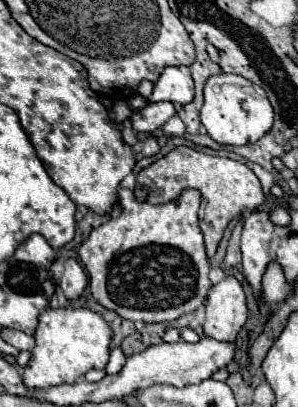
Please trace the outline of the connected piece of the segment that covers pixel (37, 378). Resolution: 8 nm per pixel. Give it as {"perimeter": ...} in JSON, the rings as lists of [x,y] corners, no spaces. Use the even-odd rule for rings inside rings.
{"perimeter":[[[44,309],[38,317],[34,333],[34,349],[26,367],[22,367],[22,381],[28,389],[44,389],[62,383],[72,383],[78,375],[90,369],[104,369],[108,363],[112,331],[108,323],[90,309]]]}

